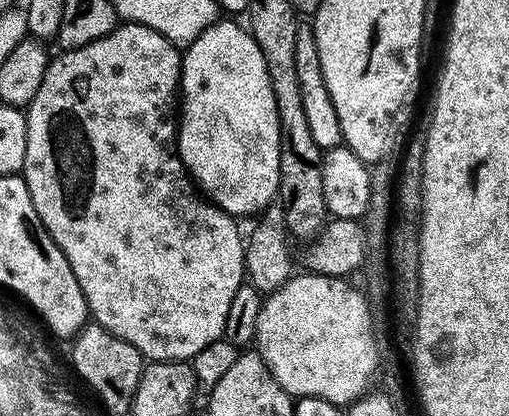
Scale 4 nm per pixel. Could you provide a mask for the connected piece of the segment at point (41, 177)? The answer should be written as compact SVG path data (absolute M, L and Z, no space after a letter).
M119 23L107 37L58 55L60 57L56 61L54 58L48 64L45 79L41 79L41 87L37 87L37 95L33 95L30 105L25 109L28 139L21 175L33 199L33 207L37 207L37 215L49 231L53 243L57 243L65 259L69 259L69 267L73 267L73 275L77 275L77 283L81 283L87 311L94 324L125 339L125 343L133 343L133 347L137 347L137 351L141 351L148 362L190 362L197 351L201 351L201 347L209 347L209 343L223 336L225 319L229 319L229 303L233 303L233 295L237 295L237 291L245 284L245 237L239 234L235 226L238 225L236 218L219 206L212 205L200 192L179 157L176 113L177 98L181 93L179 74L183 72L180 46L144 25Z

